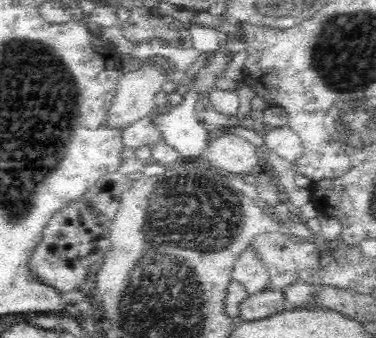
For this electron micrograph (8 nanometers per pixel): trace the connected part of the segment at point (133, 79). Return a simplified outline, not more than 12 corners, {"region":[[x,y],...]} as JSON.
{"region":[[149,58],[119,79],[110,127],[147,116],[173,76],[166,58]]}

